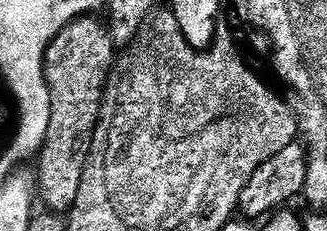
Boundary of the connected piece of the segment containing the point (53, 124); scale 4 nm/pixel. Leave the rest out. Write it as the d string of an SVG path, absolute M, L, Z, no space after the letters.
M85 17L82 19L75 19L70 25L66 25L66 29L62 29L62 33L58 33L58 37L54 37L54 41L48 46L48 52L44 58L44 76L48 82L50 89L50 117L46 120L48 127L44 131L44 144L40 147L40 168L37 169L34 183L38 188L38 199L45 203L47 210L52 213L67 213L72 210L74 201L78 197L78 185L82 185L82 173L84 172L84 161L88 158L88 144L92 142L92 134L96 128L96 122L100 116L100 106L104 100L104 84L108 82L108 75L112 72L114 66L114 44L112 42L112 32L107 22L101 21L96 17Z

